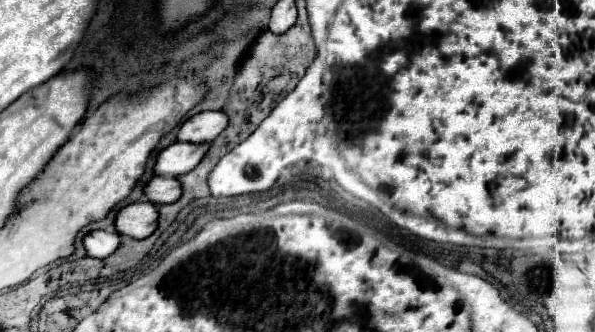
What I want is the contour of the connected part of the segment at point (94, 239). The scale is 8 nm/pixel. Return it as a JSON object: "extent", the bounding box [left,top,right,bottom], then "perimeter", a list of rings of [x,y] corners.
{"extent":[84,231,122,257],"perimeter":[[[92,231],[84,237],[84,247],[88,251],[88,257],[110,257],[122,243],[122,235],[118,231]]]}

